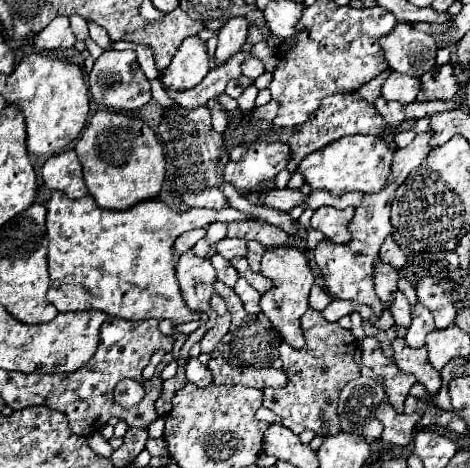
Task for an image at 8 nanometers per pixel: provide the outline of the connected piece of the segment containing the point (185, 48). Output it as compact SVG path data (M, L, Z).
M189 36L181 42L181 48L161 74L161 82L171 90L187 90L197 86L209 70L207 42L199 36Z

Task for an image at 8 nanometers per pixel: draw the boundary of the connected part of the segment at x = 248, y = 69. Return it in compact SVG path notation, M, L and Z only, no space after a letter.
M247 58L241 68L243 68L243 76L247 76L251 80L255 80L257 76L261 76L261 72L265 72L263 62L259 58Z

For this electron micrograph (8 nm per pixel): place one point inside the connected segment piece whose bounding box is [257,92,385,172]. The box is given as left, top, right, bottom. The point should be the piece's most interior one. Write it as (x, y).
(344, 113)

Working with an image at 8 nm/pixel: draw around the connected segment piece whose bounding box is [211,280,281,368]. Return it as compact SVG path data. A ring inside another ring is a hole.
M219 280L215 282L215 292L225 300L227 310L231 312L233 318L231 318L231 328L229 328L227 336L217 344L217 348L211 352L211 356L213 358L221 356L229 364L245 364L245 366L253 366L253 368L265 368L273 360L277 360L277 346L281 344L281 336L271 326L271 322L267 320L267 316L263 312L259 312L259 314L247 314L243 310L241 298L233 292L233 288L221 284Z

